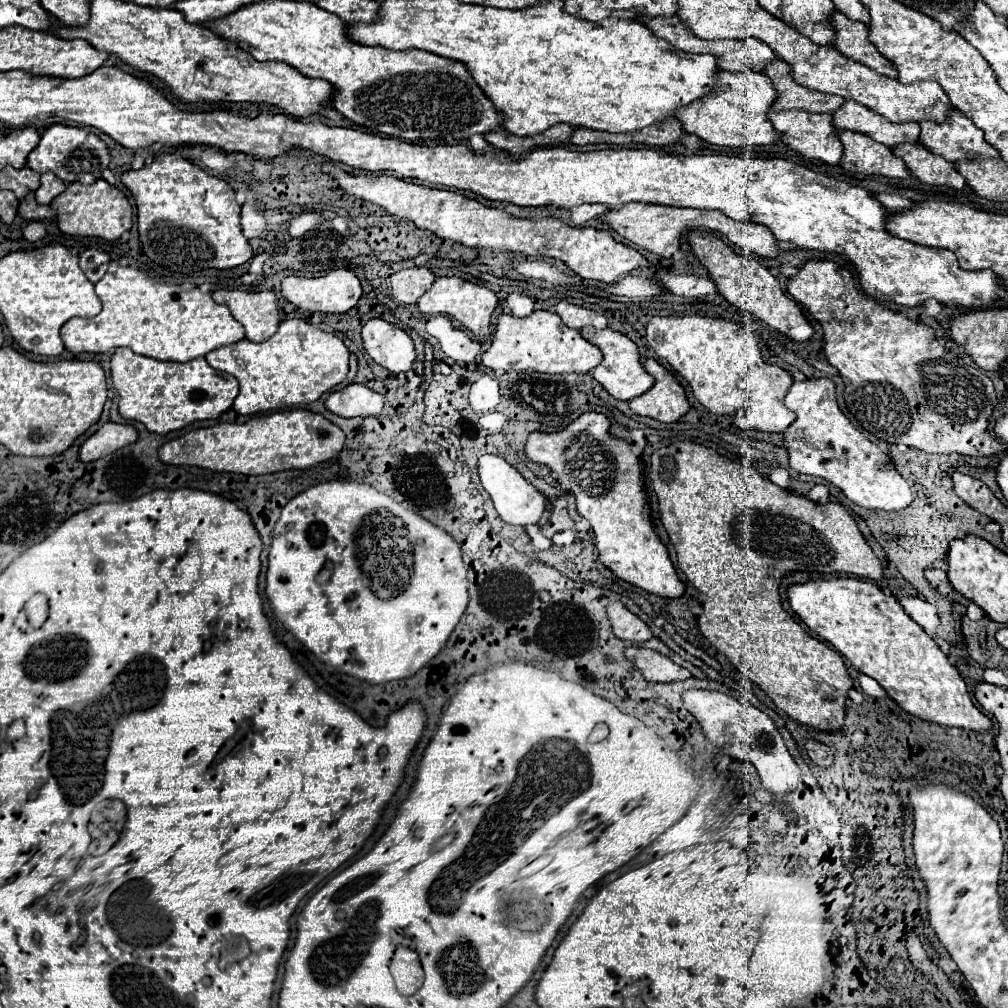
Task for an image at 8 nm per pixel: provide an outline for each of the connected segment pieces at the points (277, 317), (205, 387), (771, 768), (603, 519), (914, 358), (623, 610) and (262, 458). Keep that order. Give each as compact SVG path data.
M216 290L212 298L216 304L230 308L232 316L246 328L246 338L252 342L264 342L272 338L282 322L282 312L276 306L276 294L270 290Z
M118 348L112 356L112 384L120 396L120 416L142 422L154 434L168 434L198 420L224 414L238 396L238 380L208 366L204 358L190 362L158 362Z
M686 690L682 700L686 710L700 722L706 738L718 748L718 752L752 762L768 792L786 794L796 788L800 780L800 768L790 756L774 722L762 710L750 704L740 704L736 698L714 690Z
M586 412L568 428L556 434L530 434L526 456L548 466L566 480L568 490L576 496L578 512L584 516L594 534L600 562L618 578L662 598L680 598L684 582L678 578L666 546L656 536L654 526L644 514L646 496L640 476L640 460L630 446L610 434L610 420L598 412Z
M808 260L786 286L788 294L800 302L824 330L824 356L846 382L844 402L850 414L864 430L888 444L906 444L922 452L994 456L1006 446L988 432L988 418L996 406L992 380L978 366L968 366L962 358L952 356L936 338L934 330L922 322L912 322L862 294L852 274L826 260Z
M610 602L606 606L606 612L616 638L628 642L646 642L652 638L652 630L636 614L632 614L622 602Z
M284 410L252 418L244 424L216 424L212 428L190 430L160 448L160 460L174 466L198 466L214 472L274 474L284 470L310 468L326 462L344 448L344 432L320 414L310 410Z

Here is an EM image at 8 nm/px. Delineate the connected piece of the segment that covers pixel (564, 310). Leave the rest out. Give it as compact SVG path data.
M560 300L558 306L556 306L556 314L560 316L560 320L568 326L568 328L574 328L574 330L582 330L584 326L594 326L598 330L606 328L606 318L594 310L588 310L588 308L582 308L582 306L574 306L566 300Z

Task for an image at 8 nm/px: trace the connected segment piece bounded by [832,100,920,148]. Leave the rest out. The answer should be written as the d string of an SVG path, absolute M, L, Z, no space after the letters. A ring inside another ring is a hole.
M844 100L840 112L832 112L832 124L842 130L854 130L874 138L880 144L896 146L902 142L918 142L920 126L916 122L888 122L884 116L854 100Z

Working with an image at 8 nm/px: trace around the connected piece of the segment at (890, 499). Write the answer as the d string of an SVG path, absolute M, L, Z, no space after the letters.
M828 378L794 382L784 396L784 406L796 414L796 420L784 430L784 448L788 450L790 468L822 478L838 486L848 500L872 510L902 510L912 502L908 482L896 472L890 456L858 432L840 412L836 386Z

